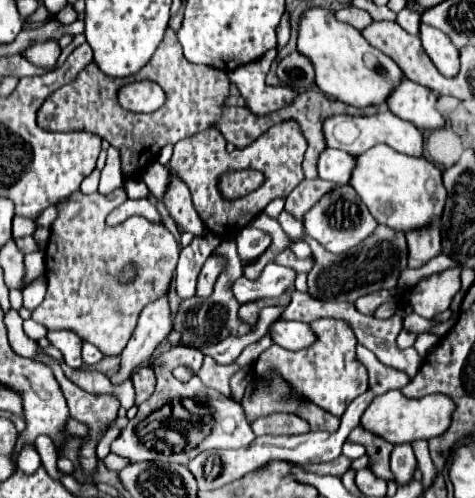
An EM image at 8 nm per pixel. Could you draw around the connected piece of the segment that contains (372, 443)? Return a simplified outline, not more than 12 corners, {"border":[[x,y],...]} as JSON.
{"border":[[356,427],[348,443],[366,447],[376,477],[394,481],[388,459],[392,443]]}

